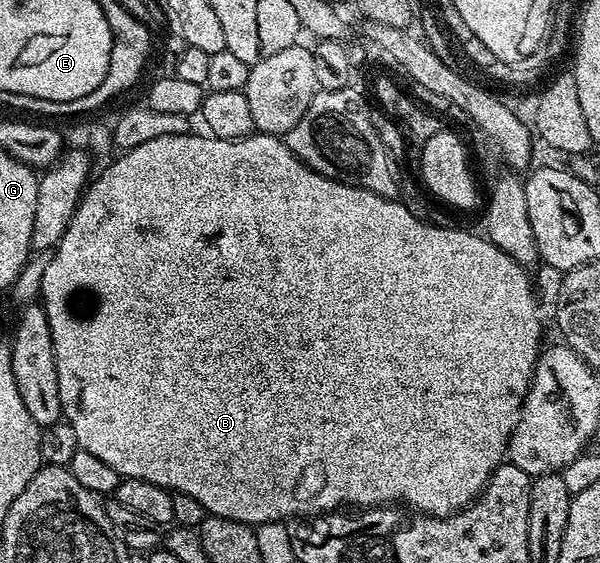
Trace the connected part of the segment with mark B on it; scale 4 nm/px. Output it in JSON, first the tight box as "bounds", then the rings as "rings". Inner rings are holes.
{"bounds":[39,132,543,528],"rings":[[[203,132],[157,136],[153,140],[145,140],[145,144],[137,144],[137,148],[123,150],[120,155],[99,179],[96,177],[84,190],[83,201],[76,208],[73,220],[69,220],[65,236],[61,236],[59,245],[54,247],[55,255],[45,267],[39,285],[39,294],[47,317],[52,320],[63,318],[61,361],[57,368],[57,382],[61,392],[63,418],[71,425],[71,430],[79,441],[76,442],[78,449],[93,452],[93,456],[97,456],[97,460],[103,461],[104,464],[109,464],[109,468],[113,468],[113,472],[117,472],[120,479],[136,478],[157,482],[166,490],[193,496],[197,504],[207,507],[208,515],[244,522],[246,526],[252,528],[266,522],[295,520],[300,516],[318,516],[324,512],[338,511],[340,508],[379,508],[384,504],[412,506],[407,508],[420,515],[446,518],[448,514],[457,514],[467,509],[487,489],[487,482],[491,479],[493,471],[504,465],[507,441],[511,439],[511,433],[519,419],[527,389],[531,387],[535,361],[539,359],[541,353],[539,341],[543,338],[543,322],[539,319],[539,306],[531,295],[528,271],[523,266],[492,244],[482,233],[470,234],[467,230],[454,230],[451,226],[434,226],[431,222],[422,222],[409,207],[402,206],[395,198],[382,198],[368,190],[334,182],[313,172],[313,168],[306,166],[287,147],[286,141],[280,140],[274,134],[256,132],[248,138],[237,140],[212,138]]]}

